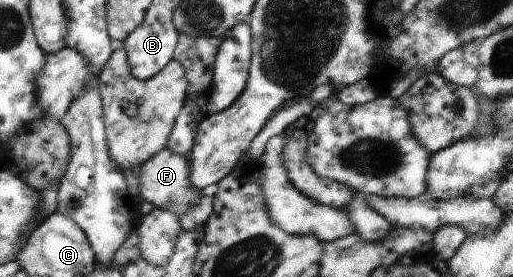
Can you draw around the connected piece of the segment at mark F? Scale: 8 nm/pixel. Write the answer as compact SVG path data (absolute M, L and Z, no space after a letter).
M167 147L141 165L140 181L142 182L140 196L145 201L151 203L155 208L169 210L177 217L189 213L189 210L192 210L203 197L201 190L197 189L190 181L189 158L173 153Z

